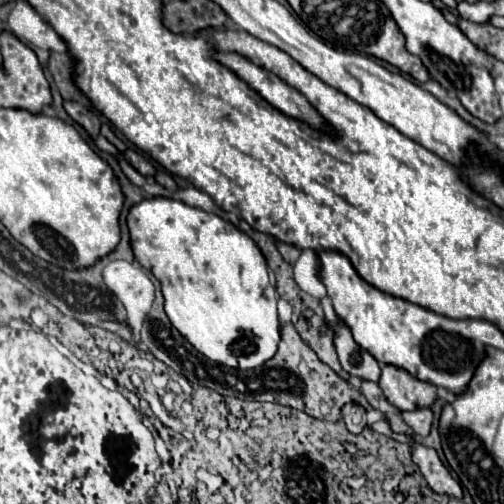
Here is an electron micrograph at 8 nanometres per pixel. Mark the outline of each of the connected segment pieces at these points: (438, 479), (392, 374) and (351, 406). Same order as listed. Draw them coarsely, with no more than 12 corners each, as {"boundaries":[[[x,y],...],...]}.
{"boundaries":[[[416,442],[412,460],[434,492],[462,498],[434,448]],[[382,364],[378,386],[400,410],[436,400],[436,386],[392,364]],[[360,404],[342,406],[342,420],[352,434],[360,434],[366,412]]]}

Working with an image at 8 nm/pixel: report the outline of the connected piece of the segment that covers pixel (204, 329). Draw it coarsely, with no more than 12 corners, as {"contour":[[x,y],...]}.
{"contour":[[174,198],[126,218],[172,326],[256,368],[280,322],[250,236]]}

